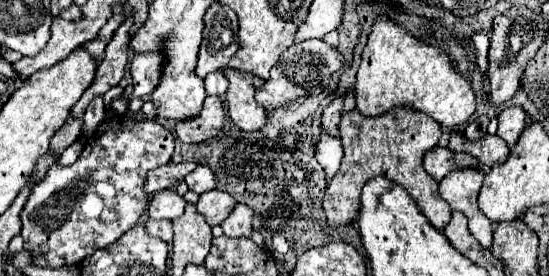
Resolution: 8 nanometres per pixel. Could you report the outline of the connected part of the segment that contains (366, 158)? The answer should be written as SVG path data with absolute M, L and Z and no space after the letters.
M396 108L396 112L388 112L388 116L380 118L364 118L356 110L344 114L340 120L344 158L324 196L324 212L328 224L332 228L352 224L360 212L360 194L364 184L376 176L386 176L388 180L404 186L404 190L414 198L428 222L442 232L450 222L452 210L448 208L448 204L444 204L444 200L440 200L438 182L432 180L422 168L424 154L438 146L440 136L442 130L434 120L428 120L428 116L420 116L420 112L404 112L404 108Z

